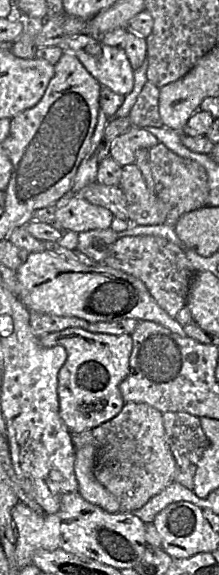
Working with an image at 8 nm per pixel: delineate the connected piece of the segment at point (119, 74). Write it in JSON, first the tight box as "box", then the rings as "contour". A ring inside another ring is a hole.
{"box":[59,35,134,95],"contour":[[[78,35],[59,45],[73,53],[101,84],[121,95],[134,87],[134,69],[123,48],[106,45],[89,35]]]}

